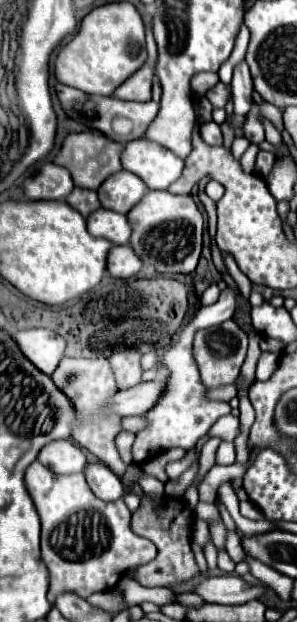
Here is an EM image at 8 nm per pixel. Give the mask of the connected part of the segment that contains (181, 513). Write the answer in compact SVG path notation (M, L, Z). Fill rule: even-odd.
M147 497L141 501L139 511L131 519L131 529L137 535L147 537L147 539L151 539L157 545L157 557L151 563L141 565L135 571L135 581L139 581L145 587L167 587L167 585L171 585L175 581L191 579L199 571L197 563L193 559L191 545L189 545L189 539L191 539L191 521L193 521L193 513L189 511L189 507L187 507L185 501L171 499L171 501L165 501L161 509L155 509L149 503Z

